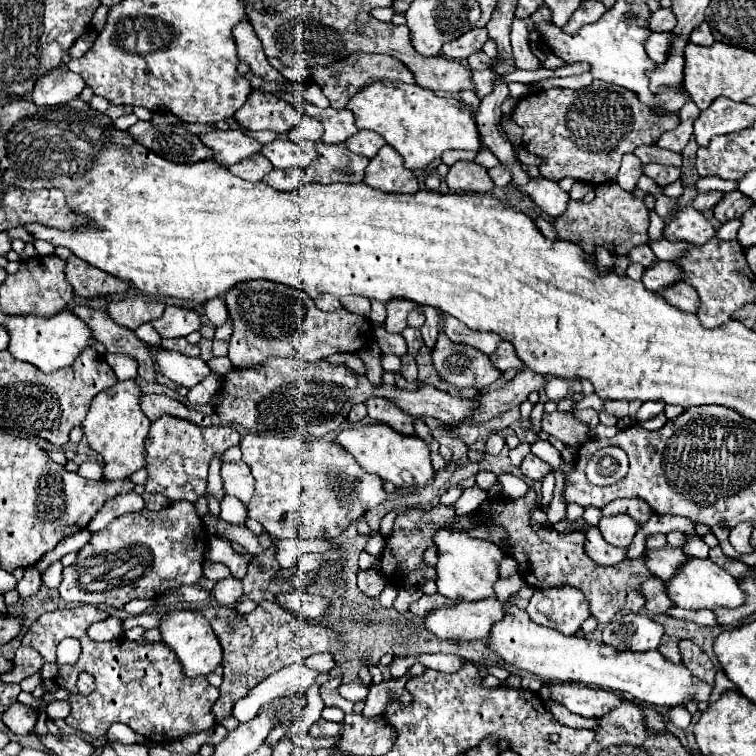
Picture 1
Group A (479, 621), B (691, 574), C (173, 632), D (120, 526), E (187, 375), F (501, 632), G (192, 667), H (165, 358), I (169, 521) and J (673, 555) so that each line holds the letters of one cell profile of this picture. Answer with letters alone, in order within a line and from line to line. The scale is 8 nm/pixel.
A
B
C G
D I
E H
F
J

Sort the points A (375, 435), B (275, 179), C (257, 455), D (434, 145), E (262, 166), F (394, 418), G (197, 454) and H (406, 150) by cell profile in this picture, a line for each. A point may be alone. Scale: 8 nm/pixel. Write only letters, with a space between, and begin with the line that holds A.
A
B
C
D H
E
F
G

